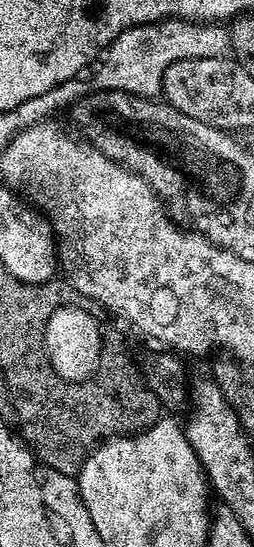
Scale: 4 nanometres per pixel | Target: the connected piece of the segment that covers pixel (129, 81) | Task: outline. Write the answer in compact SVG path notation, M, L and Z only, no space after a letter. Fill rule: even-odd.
M178 17L142 23L123 30L106 48L100 62L101 68L91 77L91 85L97 91L121 91L154 98L162 92L164 71L174 61L219 56L226 58L230 51L231 34L219 23L196 23Z

